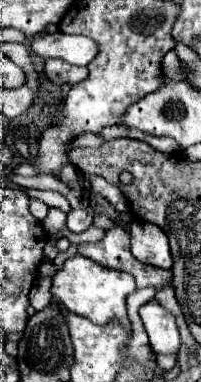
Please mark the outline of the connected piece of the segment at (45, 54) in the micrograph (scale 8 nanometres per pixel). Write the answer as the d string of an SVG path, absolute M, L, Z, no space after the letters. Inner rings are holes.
M47 33L33 39L33 51L43 59L59 57L71 65L89 65L97 57L97 43L85 35L67 35L67 33Z

